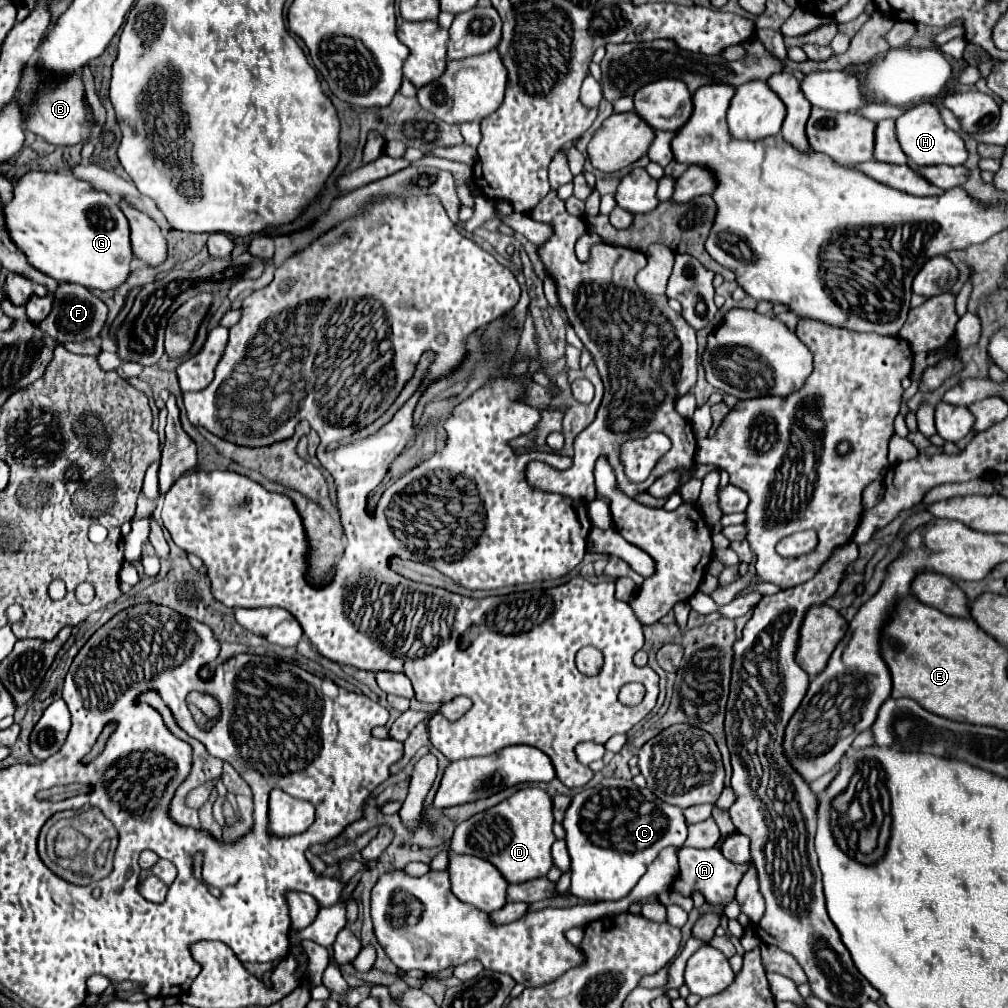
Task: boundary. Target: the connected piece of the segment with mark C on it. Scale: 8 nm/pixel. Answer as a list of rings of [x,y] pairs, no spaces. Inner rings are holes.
[[[603,779],[595,787],[587,787],[571,799],[563,819],[565,841],[571,855],[571,893],[589,901],[617,901],[631,893],[647,867],[655,861],[661,849],[681,847],[687,839],[685,815],[679,807],[671,807],[657,799],[649,789],[639,789],[627,779]]]

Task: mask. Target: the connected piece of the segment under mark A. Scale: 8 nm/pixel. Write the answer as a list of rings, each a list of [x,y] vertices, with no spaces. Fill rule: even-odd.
[[[685,847],[679,851],[679,877],[673,883],[673,891],[679,891],[683,895],[691,895],[693,891],[701,891],[703,897],[709,903],[719,903],[719,905],[727,905],[729,901],[735,899],[735,889],[743,877],[743,873],[747,871],[747,863],[743,865],[735,865],[731,861],[727,861],[723,857],[721,851],[713,849],[691,849]]]

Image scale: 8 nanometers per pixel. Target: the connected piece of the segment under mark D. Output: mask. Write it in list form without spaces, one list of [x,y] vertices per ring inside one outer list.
[[[523,787],[509,799],[497,803],[495,807],[477,813],[463,821],[453,837],[449,849],[463,855],[475,855],[499,869],[507,883],[525,883],[537,877],[545,877],[553,867],[551,845],[553,835],[553,813],[551,797],[539,787]]]

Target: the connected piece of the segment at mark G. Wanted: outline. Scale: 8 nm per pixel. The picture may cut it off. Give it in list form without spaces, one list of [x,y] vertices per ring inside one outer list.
[[[29,171],[15,183],[13,193],[13,201],[5,205],[7,229],[15,245],[25,253],[35,269],[47,273],[59,283],[67,281],[99,291],[115,289],[129,279],[131,261],[135,259],[135,255],[131,253],[129,223],[119,209],[119,203],[105,191],[97,191],[93,185],[87,185],[87,181],[79,181],[73,173]]]

